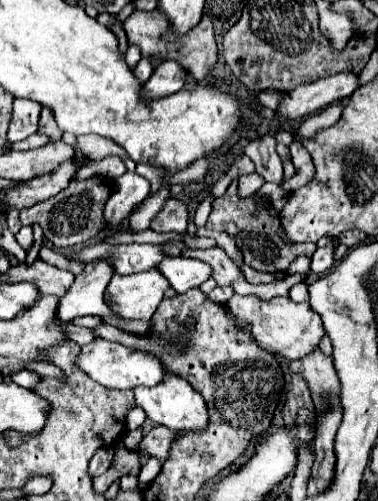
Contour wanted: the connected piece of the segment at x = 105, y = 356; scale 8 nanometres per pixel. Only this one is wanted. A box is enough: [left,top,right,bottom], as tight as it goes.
[77,340,163,390]

